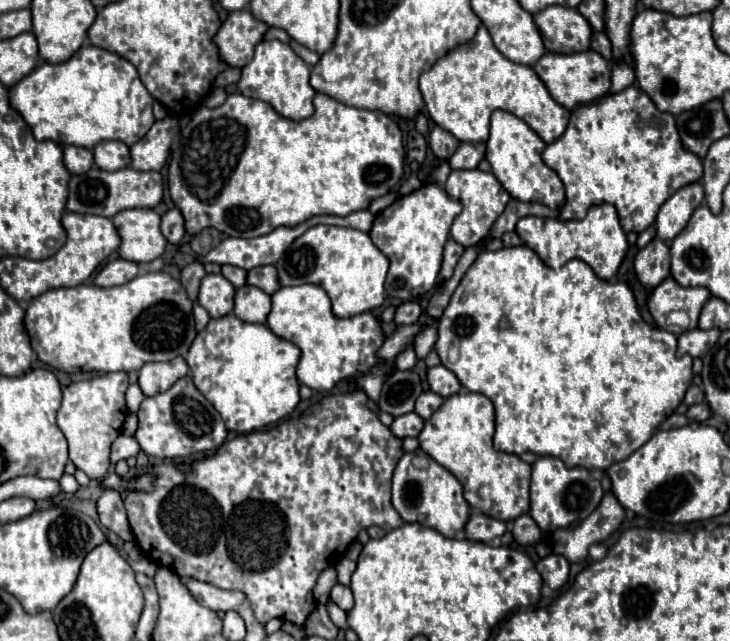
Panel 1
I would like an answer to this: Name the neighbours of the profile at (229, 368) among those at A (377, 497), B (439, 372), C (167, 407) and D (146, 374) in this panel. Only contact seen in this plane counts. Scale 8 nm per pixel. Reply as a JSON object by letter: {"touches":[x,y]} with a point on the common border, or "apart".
{"A":{"touches":[260,428]},"B":"apart","C":{"touches":[210,402]},"D":{"touches":[187,364]}}

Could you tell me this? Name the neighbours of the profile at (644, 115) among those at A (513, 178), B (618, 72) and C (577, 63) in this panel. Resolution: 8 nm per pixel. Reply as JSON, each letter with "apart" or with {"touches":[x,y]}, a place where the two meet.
{"A":{"touches":[555,173]},"B":{"touches":[622,89]},"C":{"touches":[590,101]}}

